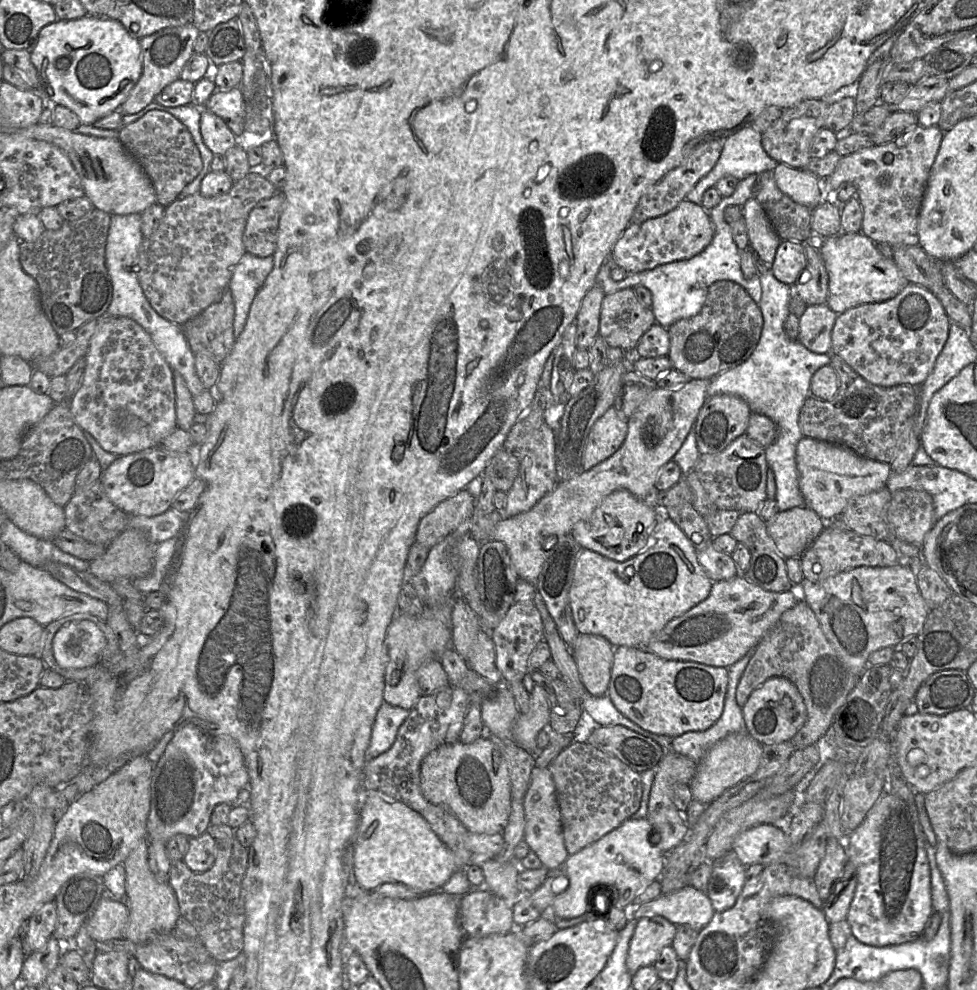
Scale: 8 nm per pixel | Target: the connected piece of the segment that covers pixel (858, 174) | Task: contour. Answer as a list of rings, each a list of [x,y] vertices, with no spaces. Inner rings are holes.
[[[917,124],[892,142],[842,156],[835,171],[827,178],[820,178],[824,200],[841,184],[850,182],[856,187],[856,196],[863,211],[862,234],[874,243],[884,242],[891,247],[919,245],[919,213],[943,135],[937,126]]]

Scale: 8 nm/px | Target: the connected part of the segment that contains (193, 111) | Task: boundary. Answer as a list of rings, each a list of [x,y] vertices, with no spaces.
[[[186,104],[177,107],[162,106],[162,108],[155,108],[153,110],[158,109],[161,109],[161,111],[163,112],[170,113],[186,126],[201,155],[203,165],[200,172],[202,173],[202,175],[207,175],[210,172],[210,165],[211,161],[213,160],[214,154],[205,145],[201,135],[200,123],[202,109],[192,104]]]

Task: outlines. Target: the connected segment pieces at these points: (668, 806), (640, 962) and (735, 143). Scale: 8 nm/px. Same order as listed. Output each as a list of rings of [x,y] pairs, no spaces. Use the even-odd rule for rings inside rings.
[[[666,750],[656,767],[656,776],[650,792],[646,818],[651,826],[658,831],[658,833],[655,834],[655,840],[652,839],[652,843],[656,845],[663,854],[669,853],[680,844],[688,832],[689,827],[682,813],[678,811],[672,801],[672,789],[677,783],[690,785],[696,773],[696,766],[697,762],[692,759],[678,754],[673,750]]]
[[[660,915],[638,919],[626,959],[626,966],[630,973],[634,974],[642,967],[653,965],[661,950],[672,944],[677,927]]]
[[[745,125],[724,139],[721,155],[712,170],[698,181],[695,187],[686,195],[686,199],[701,205],[704,192],[715,186],[724,176],[733,176],[742,180],[751,174],[760,174],[773,171],[778,162],[771,158],[764,150],[761,142],[761,133],[751,125]]]

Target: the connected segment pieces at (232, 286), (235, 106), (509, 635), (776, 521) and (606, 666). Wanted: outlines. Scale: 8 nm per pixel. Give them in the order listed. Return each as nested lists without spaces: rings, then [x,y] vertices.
[[[246,253],[235,267],[228,288],[235,305],[233,328],[236,339],[243,332],[253,301],[273,265],[273,255],[257,257]]]
[[[239,85],[228,90],[217,89],[204,108],[223,119],[235,136],[240,136],[245,129],[247,106]]]
[[[533,601],[515,602],[505,617],[491,632],[496,653],[496,664],[502,682],[522,681],[529,672],[528,660],[536,646],[544,639],[544,628],[540,613]]]
[[[805,505],[778,511],[765,522],[777,552],[785,559],[799,558],[823,531],[826,523]]]
[[[578,634],[572,655],[584,687],[591,695],[608,694],[614,652],[615,647],[605,637]]]

